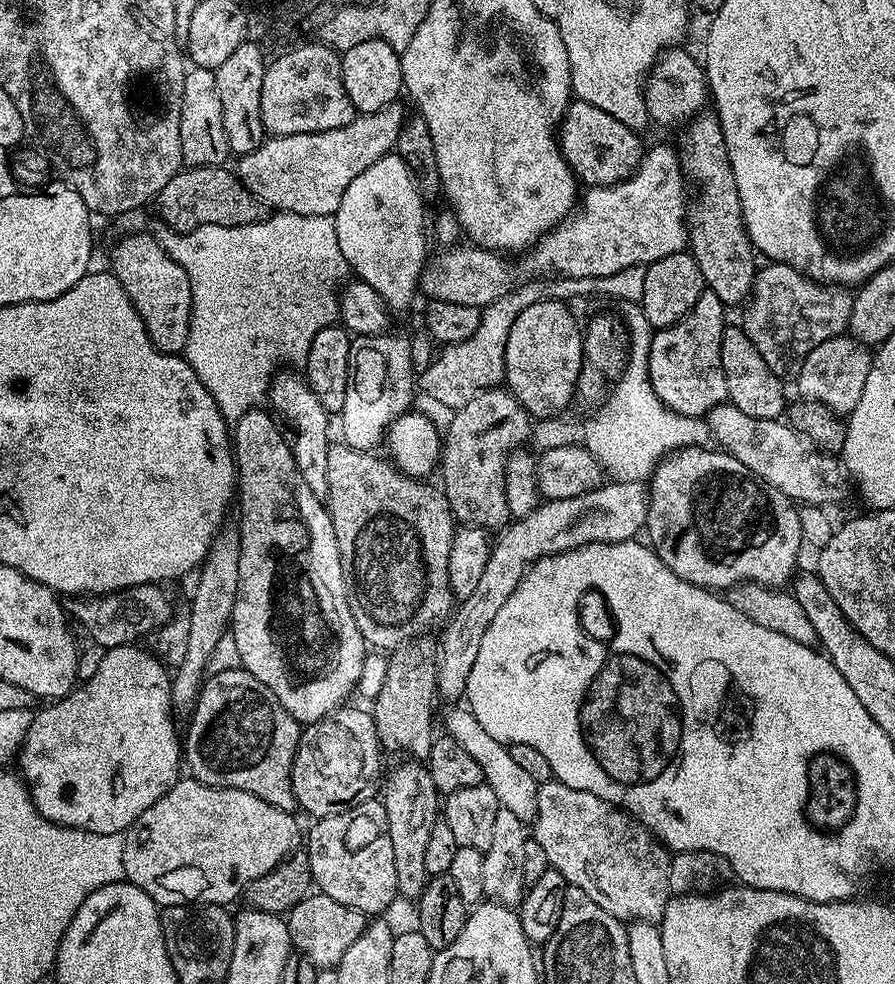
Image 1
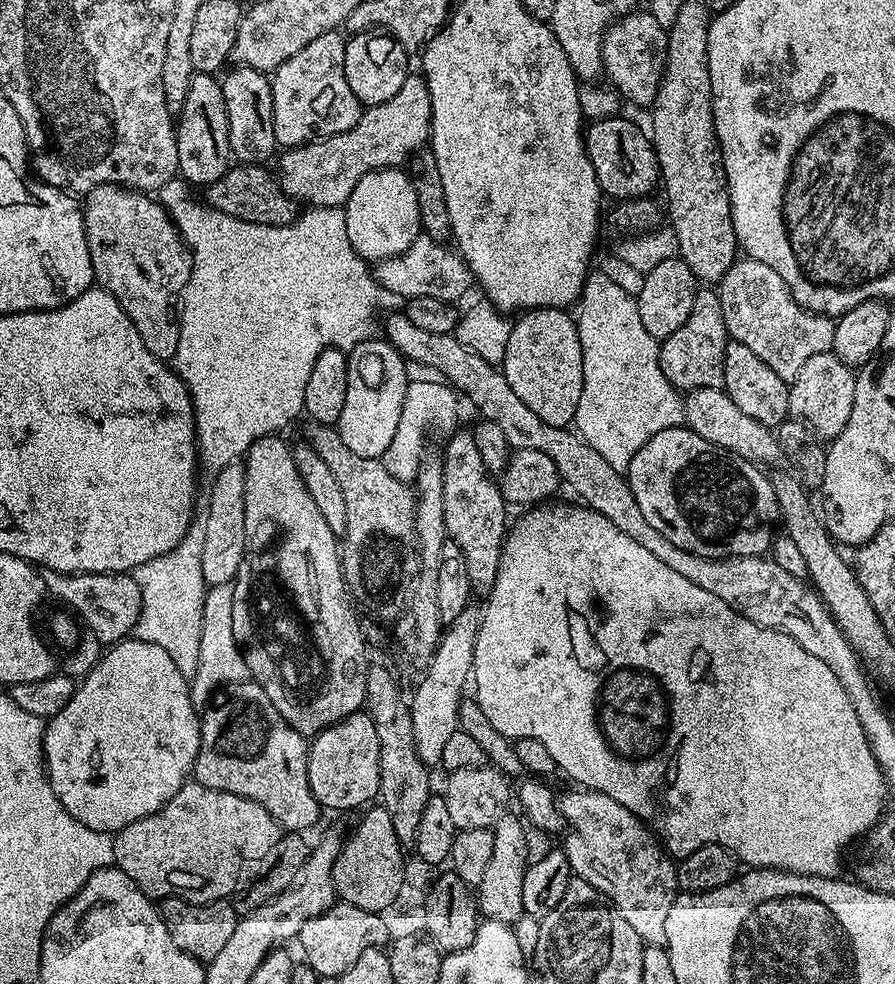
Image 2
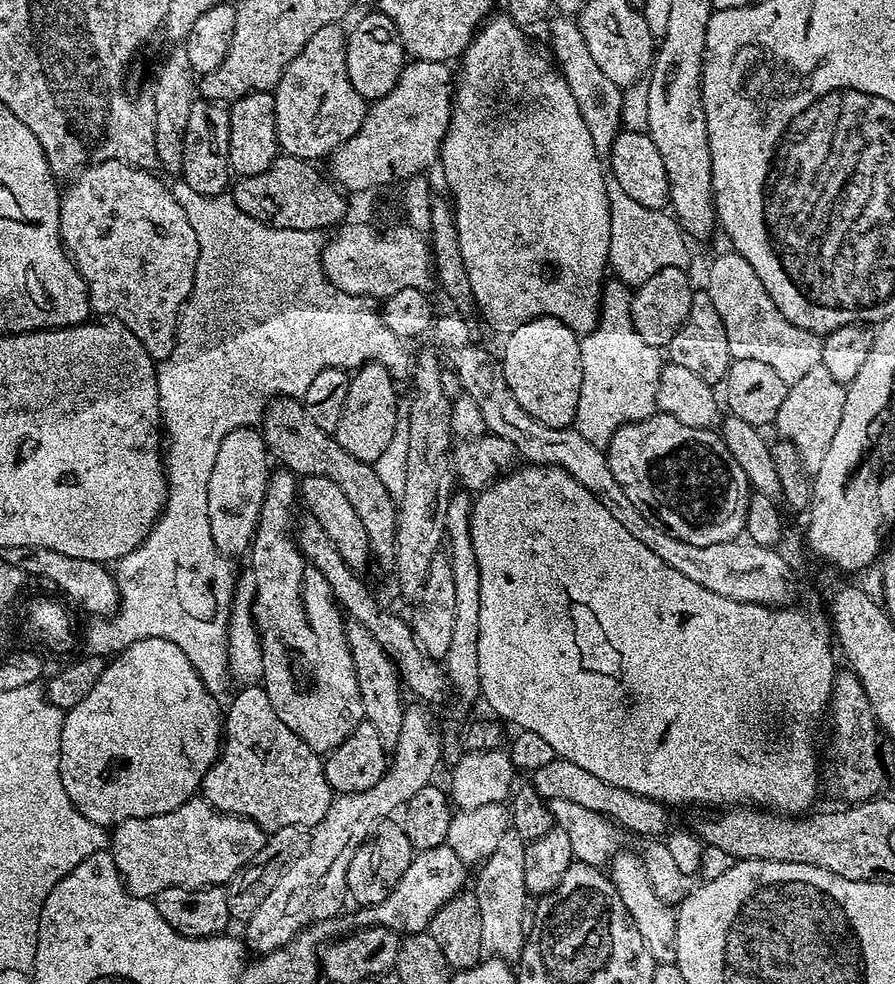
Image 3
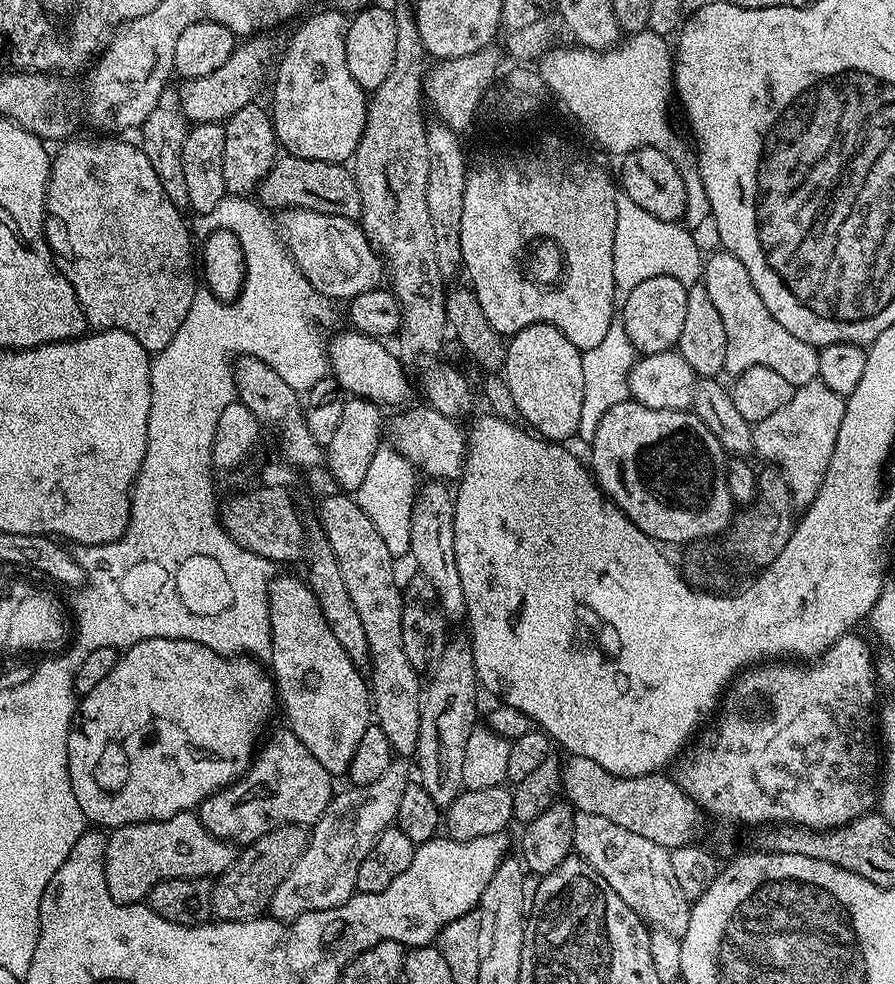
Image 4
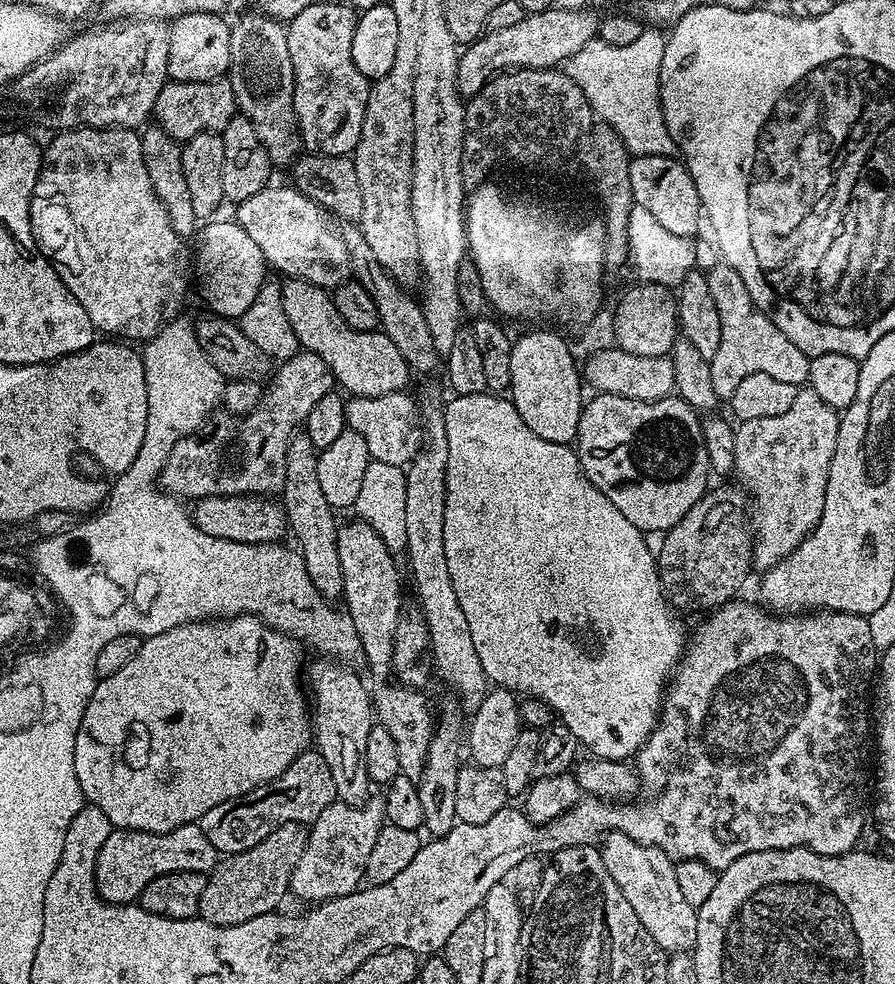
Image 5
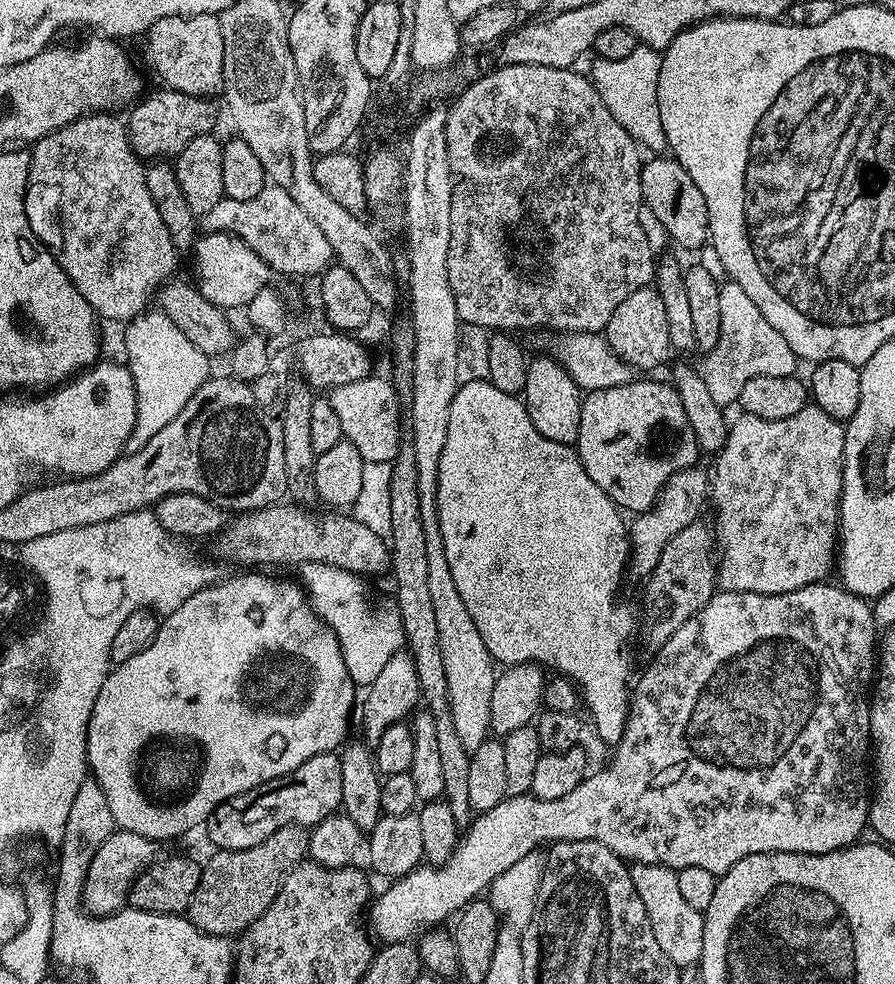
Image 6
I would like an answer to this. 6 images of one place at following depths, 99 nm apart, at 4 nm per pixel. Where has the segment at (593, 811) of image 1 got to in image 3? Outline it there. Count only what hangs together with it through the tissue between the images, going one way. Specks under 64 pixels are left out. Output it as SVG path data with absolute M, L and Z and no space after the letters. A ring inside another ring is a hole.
M617 851L610 861L610 879L618 890L618 898L622 898L622 906L630 914L638 934L642 934L642 942L646 950L655 958L657 964L676 963L676 914L669 905L663 904L654 894L654 886L650 882L650 874L646 870L643 859L632 852Z

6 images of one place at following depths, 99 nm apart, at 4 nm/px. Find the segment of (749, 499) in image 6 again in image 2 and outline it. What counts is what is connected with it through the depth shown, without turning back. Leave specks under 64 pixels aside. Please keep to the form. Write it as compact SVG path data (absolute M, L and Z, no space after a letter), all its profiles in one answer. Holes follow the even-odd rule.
M830 352L814 354L814 358L806 358L806 366L798 370L796 377L788 384L788 411L795 419L804 421L821 441L830 442L842 430L846 430L846 422L850 422L850 410L854 410L854 386L856 372Z

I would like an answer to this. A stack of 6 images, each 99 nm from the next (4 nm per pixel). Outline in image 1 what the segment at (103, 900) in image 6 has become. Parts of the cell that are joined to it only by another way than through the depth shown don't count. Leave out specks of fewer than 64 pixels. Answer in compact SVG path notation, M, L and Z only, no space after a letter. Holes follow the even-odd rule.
M181 778L169 792L158 798L158 802L154 802L154 806L143 809L128 831L123 833L124 879L150 894L157 906L231 905L231 900L241 899L250 882L274 870L274 866L281 864L297 847L296 839L299 836L301 839L302 832L296 829L295 818L293 813L283 812L246 790L221 788L206 785L201 780Z

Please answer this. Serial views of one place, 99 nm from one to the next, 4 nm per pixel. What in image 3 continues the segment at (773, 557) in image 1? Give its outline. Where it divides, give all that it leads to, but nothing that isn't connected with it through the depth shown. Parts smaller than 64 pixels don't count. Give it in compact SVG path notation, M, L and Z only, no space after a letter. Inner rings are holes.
M653 414L633 424L624 424L612 435L606 449L610 474L614 474L618 486L638 506L638 510L654 526L666 530L690 546L718 546L718 542L730 542L745 535L746 510L750 485L742 466L734 462L730 450L712 428L695 428L678 422L667 414Z

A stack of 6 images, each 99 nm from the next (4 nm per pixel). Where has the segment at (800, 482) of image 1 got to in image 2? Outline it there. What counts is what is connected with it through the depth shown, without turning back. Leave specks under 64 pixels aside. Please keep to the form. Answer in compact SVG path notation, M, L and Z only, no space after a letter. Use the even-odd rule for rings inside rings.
M693 388L683 397L683 401L687 427L694 434L706 438L706 442L714 442L714 446L733 452L744 460L751 460L757 466L772 464L776 459L781 459L780 444L773 429L742 414L742 410L730 402L728 393L723 388Z

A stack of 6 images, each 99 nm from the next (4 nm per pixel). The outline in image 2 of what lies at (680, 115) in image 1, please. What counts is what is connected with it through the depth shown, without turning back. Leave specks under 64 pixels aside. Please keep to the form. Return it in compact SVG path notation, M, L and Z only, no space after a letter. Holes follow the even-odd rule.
M633 10L627 16L619 17L608 25L602 42L602 72L612 79L611 87L626 101L637 104L638 107L647 109L656 101L660 89L660 80L664 76L664 59L668 49L668 34L665 25L654 18L651 11Z

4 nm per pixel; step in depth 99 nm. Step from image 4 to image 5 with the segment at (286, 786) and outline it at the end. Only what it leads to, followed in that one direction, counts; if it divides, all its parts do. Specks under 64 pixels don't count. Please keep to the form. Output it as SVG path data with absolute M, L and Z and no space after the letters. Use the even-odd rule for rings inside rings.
M306 750L297 760L290 762L276 778L236 800L218 802L218 806L202 814L198 823L202 834L210 838L210 846L214 846L217 853L231 854L250 850L250 846L258 846L258 842L262 842L266 834L286 822L311 825L318 818L318 814L322 814L322 810L326 810L326 806L330 806L335 800L335 788L329 767L316 750Z

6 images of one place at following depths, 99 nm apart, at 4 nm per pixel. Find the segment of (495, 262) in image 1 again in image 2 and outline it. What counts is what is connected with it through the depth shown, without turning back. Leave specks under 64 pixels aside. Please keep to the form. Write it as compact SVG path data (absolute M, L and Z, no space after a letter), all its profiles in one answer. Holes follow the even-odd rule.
M421 234L405 250L403 256L389 256L388 259L381 260L375 265L376 281L386 290L393 291L394 294L408 300L425 296L449 302L459 301L459 296L466 295L468 287L473 287L472 271L469 270L468 263L459 251L448 247L447 243L431 240L429 236Z

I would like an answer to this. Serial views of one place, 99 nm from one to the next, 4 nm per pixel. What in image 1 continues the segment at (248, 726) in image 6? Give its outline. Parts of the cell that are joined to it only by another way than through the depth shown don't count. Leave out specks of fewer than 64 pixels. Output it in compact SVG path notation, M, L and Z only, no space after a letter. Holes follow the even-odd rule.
M136 644L107 649L90 679L33 715L30 730L20 745L18 772L32 793L34 806L51 824L94 834L123 834L143 809L154 806L181 779L182 740L176 737L172 721L172 676L148 652Z

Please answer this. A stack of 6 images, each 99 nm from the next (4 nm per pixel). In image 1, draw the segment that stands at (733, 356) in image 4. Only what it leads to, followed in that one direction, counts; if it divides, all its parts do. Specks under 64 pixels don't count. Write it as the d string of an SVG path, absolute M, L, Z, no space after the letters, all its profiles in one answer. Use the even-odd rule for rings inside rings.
M768 262L765 265L756 273L752 295L743 309L742 327L776 376L794 378L814 346L822 346L822 342L847 329L853 293L844 286L829 286L812 280L789 264Z

